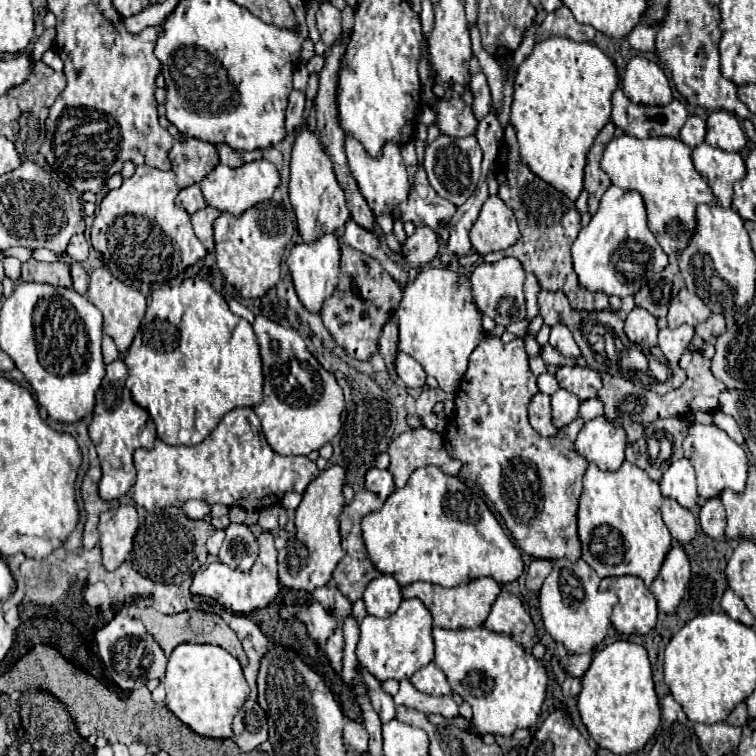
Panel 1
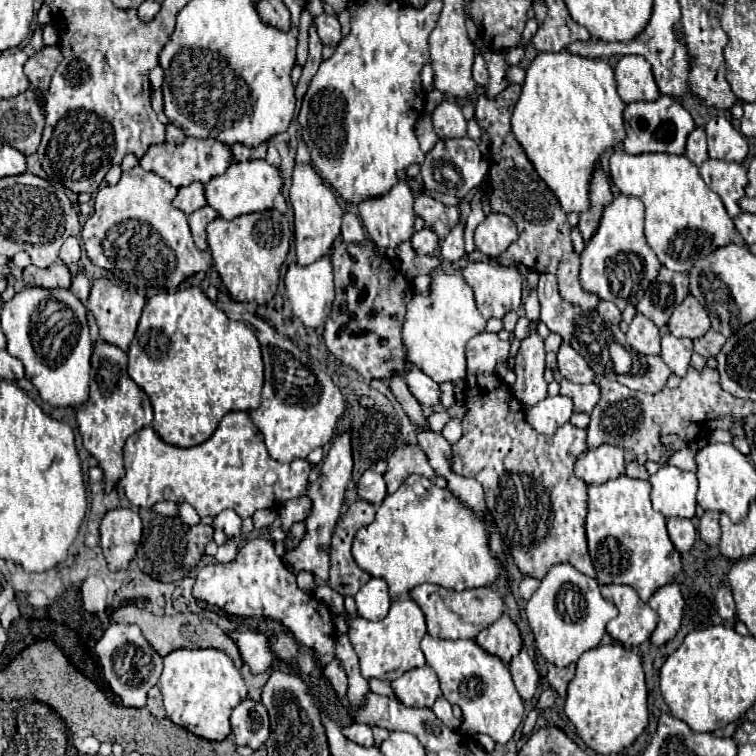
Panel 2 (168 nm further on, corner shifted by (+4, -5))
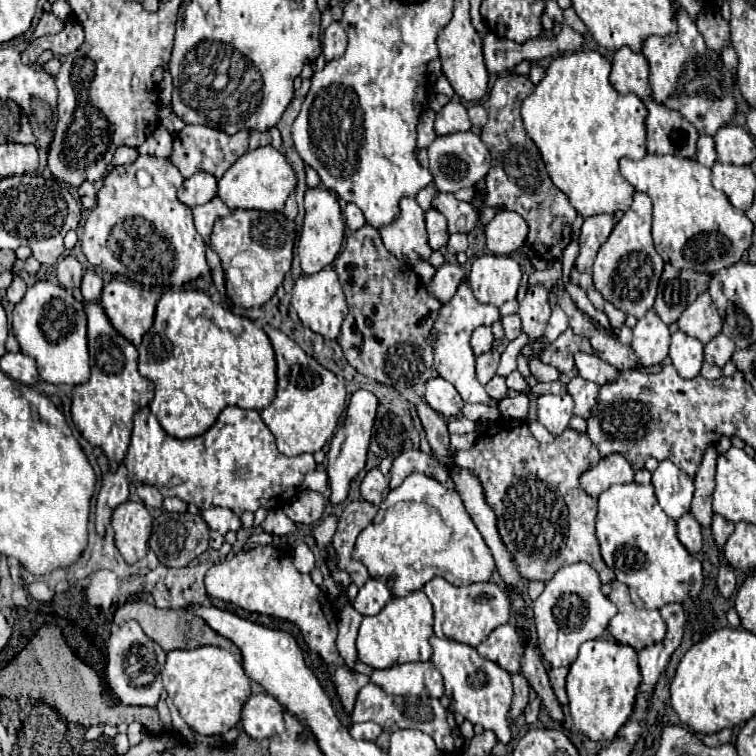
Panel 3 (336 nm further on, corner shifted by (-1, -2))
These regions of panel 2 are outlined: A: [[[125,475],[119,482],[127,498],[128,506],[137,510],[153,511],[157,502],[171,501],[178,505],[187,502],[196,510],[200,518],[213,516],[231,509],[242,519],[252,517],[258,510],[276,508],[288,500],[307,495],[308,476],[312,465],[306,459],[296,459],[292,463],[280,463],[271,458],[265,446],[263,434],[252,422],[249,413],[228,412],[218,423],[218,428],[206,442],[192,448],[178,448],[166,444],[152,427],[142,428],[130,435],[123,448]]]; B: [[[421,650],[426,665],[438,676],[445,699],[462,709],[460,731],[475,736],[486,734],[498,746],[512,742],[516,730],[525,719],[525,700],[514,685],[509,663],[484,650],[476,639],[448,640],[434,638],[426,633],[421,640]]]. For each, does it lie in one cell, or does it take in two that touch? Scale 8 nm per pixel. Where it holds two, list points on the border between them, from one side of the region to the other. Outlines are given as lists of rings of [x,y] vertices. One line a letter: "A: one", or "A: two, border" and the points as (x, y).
A: one
B: one

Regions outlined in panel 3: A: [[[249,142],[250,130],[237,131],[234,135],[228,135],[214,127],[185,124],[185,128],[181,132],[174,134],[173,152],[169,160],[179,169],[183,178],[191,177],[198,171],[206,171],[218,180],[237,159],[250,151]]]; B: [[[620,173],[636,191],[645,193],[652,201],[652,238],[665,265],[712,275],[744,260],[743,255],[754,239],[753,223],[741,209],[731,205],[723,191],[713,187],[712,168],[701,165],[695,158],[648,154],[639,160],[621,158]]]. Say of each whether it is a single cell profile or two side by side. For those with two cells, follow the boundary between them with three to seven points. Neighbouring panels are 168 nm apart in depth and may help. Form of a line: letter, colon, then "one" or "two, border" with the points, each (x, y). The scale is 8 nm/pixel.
A: one
B: one

